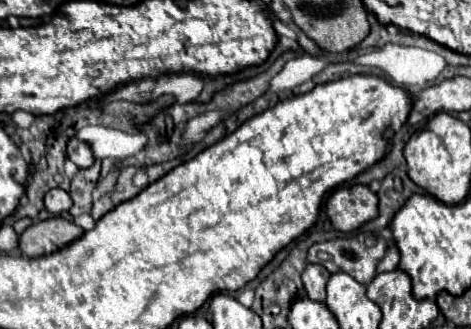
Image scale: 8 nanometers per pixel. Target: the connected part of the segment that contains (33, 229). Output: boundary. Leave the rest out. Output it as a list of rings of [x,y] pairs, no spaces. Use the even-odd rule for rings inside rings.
[[[49,217],[45,221],[33,223],[19,235],[19,251],[25,257],[41,257],[71,243],[81,233],[83,229],[75,223],[63,217]]]

